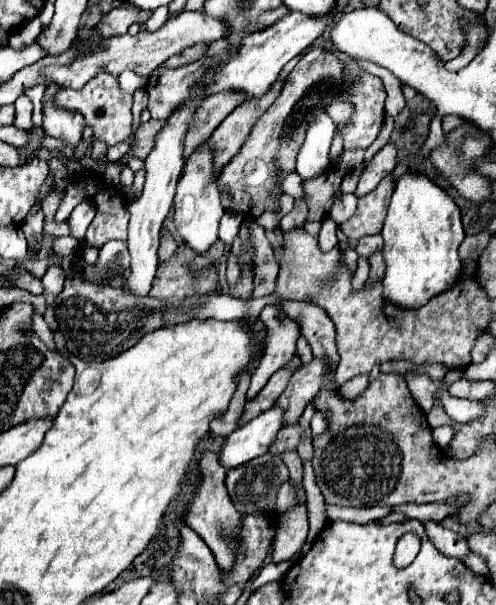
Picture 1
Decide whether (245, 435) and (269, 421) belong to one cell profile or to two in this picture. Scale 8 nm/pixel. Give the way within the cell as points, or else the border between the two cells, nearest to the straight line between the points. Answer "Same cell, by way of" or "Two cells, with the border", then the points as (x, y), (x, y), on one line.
Same cell, by way of (256, 430)

